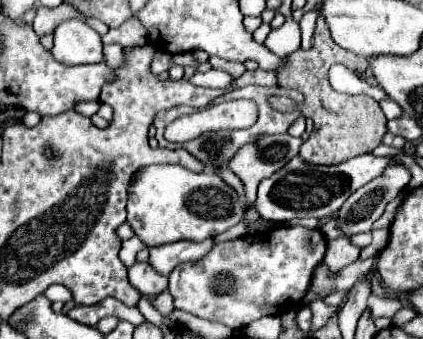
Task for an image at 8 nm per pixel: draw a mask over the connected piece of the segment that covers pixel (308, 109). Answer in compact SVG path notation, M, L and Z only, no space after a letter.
M323 17L317 19L317 27L315 27L315 43L309 51L295 51L287 57L287 63L283 67L279 67L277 73L277 81L279 87L287 87L287 89L297 89L305 95L303 103L299 105L299 111L303 111L305 117L311 117L315 121L315 129L311 131L309 139L301 145L299 157L305 163L311 165L337 165L343 163L351 157L363 155L363 153L371 153L379 143L381 137L385 135L385 115L379 107L379 103L367 95L345 95L345 93L337 93L331 89L329 79L327 79L327 71L333 63L343 63L345 67L363 73L365 71L365 63L341 49L337 43L331 43L327 25L323 23Z

